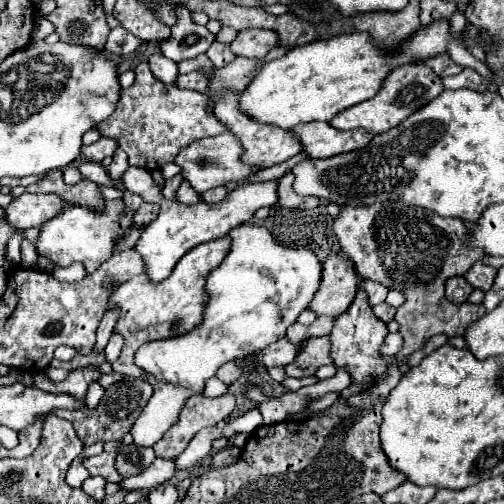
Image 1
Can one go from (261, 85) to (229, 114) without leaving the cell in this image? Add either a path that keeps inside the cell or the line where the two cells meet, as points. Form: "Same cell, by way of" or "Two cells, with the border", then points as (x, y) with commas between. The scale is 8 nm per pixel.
Two cells, with the border (241, 93), (239, 109), (246, 116), (252, 117), (252, 120), (257, 120), (260, 124), (271, 124), (282, 130), (290, 131)

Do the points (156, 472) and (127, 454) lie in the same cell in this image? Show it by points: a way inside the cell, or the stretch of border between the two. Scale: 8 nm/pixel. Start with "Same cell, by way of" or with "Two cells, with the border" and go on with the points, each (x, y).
Two cells, with the border (123, 478), (141, 474), (157, 457)

